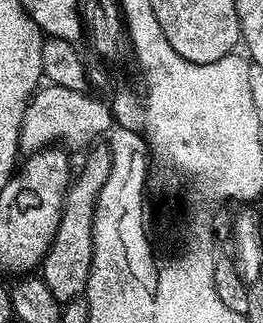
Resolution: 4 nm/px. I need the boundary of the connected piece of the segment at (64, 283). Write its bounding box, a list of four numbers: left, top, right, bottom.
[42,144,112,304]

